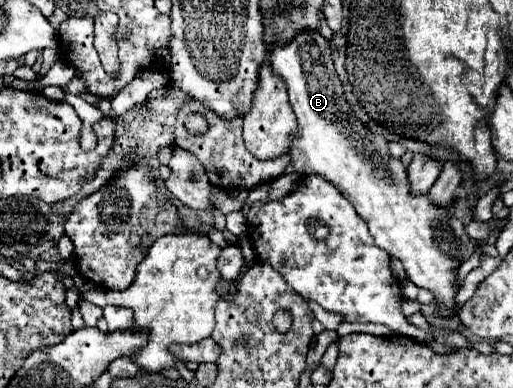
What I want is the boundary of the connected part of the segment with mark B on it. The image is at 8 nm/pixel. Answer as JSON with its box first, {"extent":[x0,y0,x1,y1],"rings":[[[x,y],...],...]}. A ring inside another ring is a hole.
{"extent":[268,29,474,315],"rings":[[[304,29],[286,43],[274,41],[274,45],[270,45],[268,59],[270,59],[272,73],[284,79],[288,87],[288,95],[290,95],[290,105],[298,117],[298,131],[290,147],[290,165],[294,167],[294,171],[302,177],[318,175],[330,181],[352,203],[356,213],[360,213],[360,217],[368,223],[370,235],[374,237],[376,245],[404,263],[404,269],[412,283],[416,283],[418,287],[430,289],[434,293],[436,301],[442,305],[440,309],[442,315],[454,313],[452,299],[456,295],[456,289],[454,289],[456,269],[460,267],[464,259],[470,259],[474,253],[472,239],[468,235],[464,237],[462,223],[456,217],[452,217],[454,209],[436,209],[428,201],[428,193],[420,197],[412,197],[408,193],[406,167],[400,163],[400,159],[392,159],[388,155],[386,139],[380,135],[372,135],[366,127],[362,127],[358,117],[352,115],[344,99],[342,83],[334,71],[334,63],[330,57],[330,43],[320,31]]]}

